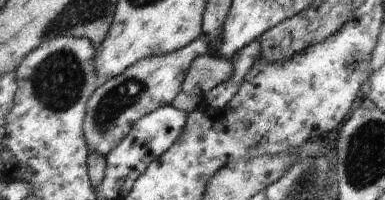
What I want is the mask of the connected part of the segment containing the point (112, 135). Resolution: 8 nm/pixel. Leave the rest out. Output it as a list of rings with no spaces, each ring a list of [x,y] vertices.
[[[204,35],[198,36],[190,45],[178,51],[138,61],[118,77],[110,78],[97,87],[87,101],[83,121],[83,136],[87,148],[105,158],[142,116],[158,108],[170,106],[174,97],[181,91],[185,73],[192,60],[208,51],[209,41]]]

